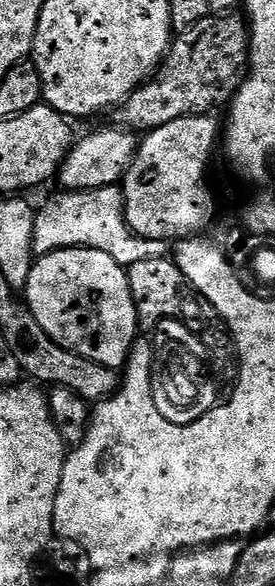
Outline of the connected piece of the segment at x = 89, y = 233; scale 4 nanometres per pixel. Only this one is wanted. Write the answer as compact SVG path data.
M121 186L101 187L95 191L67 191L47 201L37 212L34 249L39 256L66 247L94 247L108 253L121 267L129 268L136 261L165 259L172 247L165 239L145 239L135 235L126 223L126 201Z

